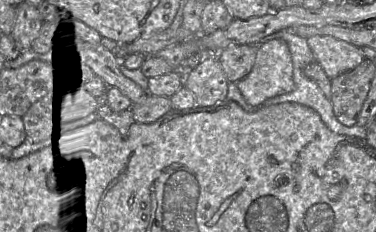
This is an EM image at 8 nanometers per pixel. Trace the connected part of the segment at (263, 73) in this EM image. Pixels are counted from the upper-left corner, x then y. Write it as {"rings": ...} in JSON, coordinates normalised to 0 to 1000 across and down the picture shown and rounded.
{"rings":[[[739,168],[697,177],[665,315],[630,353],[657,448],[694,461],[707,431],[785,379],[777,246],[763,190]]]}

